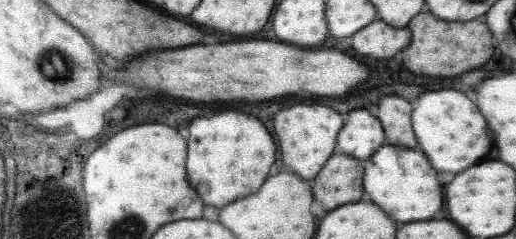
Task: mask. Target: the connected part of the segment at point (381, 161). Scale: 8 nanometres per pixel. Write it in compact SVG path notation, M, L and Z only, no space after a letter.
M382 144L364 163L362 183L370 201L400 223L432 219L434 213L442 209L442 187L436 179L436 171L430 167L428 159L415 148Z

